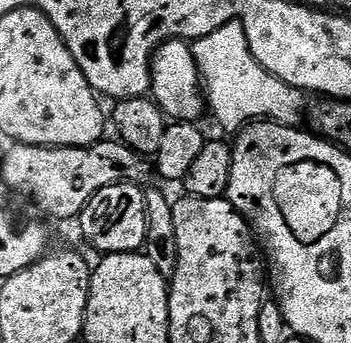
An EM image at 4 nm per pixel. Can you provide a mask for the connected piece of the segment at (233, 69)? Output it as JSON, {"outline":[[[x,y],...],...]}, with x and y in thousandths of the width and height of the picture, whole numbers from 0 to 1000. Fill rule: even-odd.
{"outline":[[[655,58],[632,70],[632,82],[598,93],[598,105],[556,114],[544,140],[587,254],[598,332],[604,321],[632,376],[681,385],[732,350],[843,362],[852,344],[869,341],[869,265],[815,248],[735,181],[718,160],[695,76],[681,58]]]}

